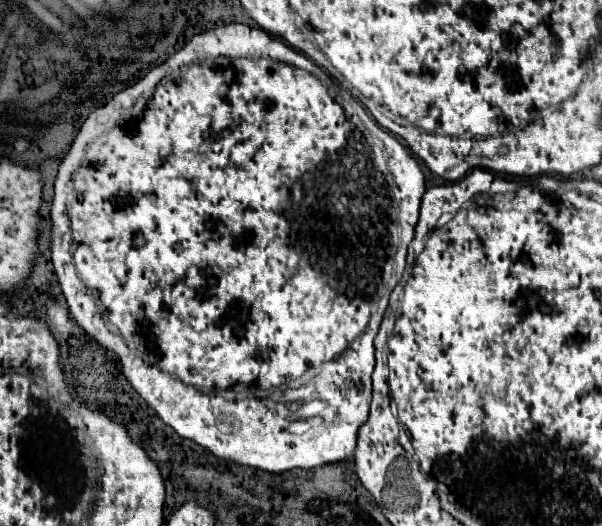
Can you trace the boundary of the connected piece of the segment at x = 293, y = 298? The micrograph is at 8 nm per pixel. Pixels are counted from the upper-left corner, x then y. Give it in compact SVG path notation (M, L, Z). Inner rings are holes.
M228 24L196 34L182 50L136 82L134 88L126 88L89 114L86 120L92 116L96 118L96 138L84 144L82 162L80 156L72 156L72 152L68 152L62 160L54 182L50 212L52 262L70 306L70 314L84 328L84 332L118 356L124 376L130 380L134 390L168 426L174 428L174 432L182 438L198 442L218 458L228 458L268 472L316 468L340 462L354 452L356 432L368 418L372 398L370 376L374 370L374 338L388 306L390 290L402 278L406 248L414 238L420 200L426 192L422 170L406 146L396 136L380 128L374 119L372 122L362 106L356 104L356 112L346 112L334 98L336 94L332 94L322 82L324 78L316 78L316 72L322 70L306 56L257 27ZM152 280L158 282L158 286L150 284ZM164 334L172 334L172 346L160 346L164 340L170 342ZM332 362L336 364L336 370L332 368ZM302 420L304 426L300 432L298 422Z

